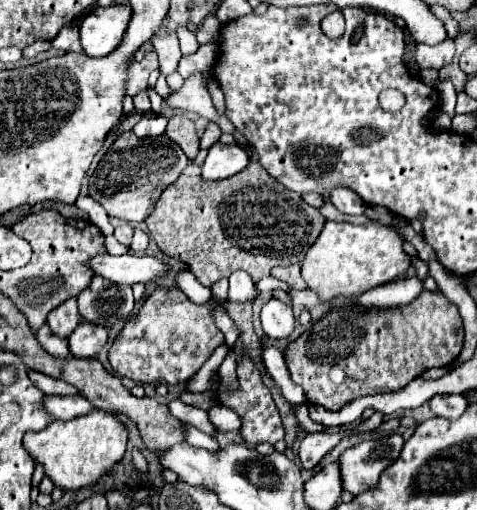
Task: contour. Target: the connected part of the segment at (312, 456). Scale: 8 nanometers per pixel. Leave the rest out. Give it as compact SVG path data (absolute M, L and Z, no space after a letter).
M324 431L324 433L306 433L306 437L300 441L298 447L298 455L300 455L300 463L304 469L314 469L320 459L334 447L338 445L338 441L342 437L350 435L348 431Z

